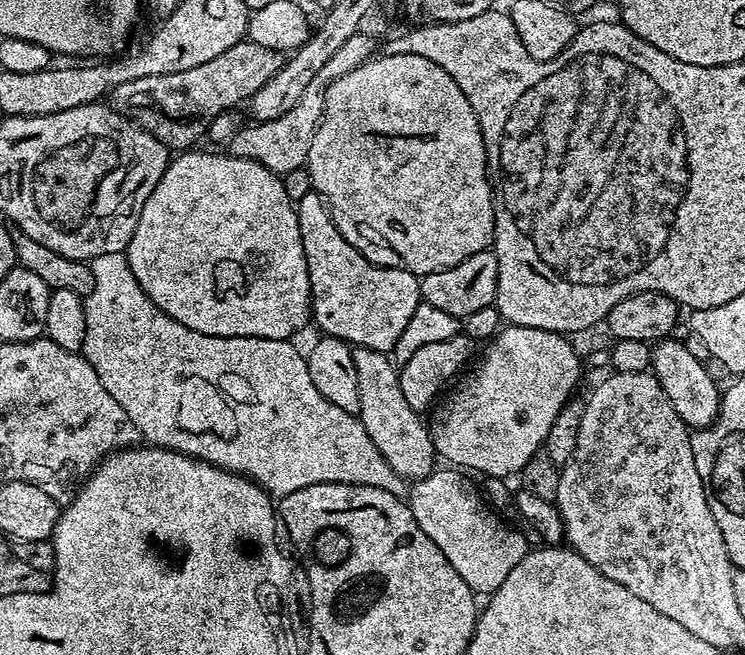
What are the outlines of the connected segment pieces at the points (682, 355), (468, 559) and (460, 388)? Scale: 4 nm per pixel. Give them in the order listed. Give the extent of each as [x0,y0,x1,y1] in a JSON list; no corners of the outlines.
[[650,338,722,429],[408,468,530,596],[430,324,580,478]]

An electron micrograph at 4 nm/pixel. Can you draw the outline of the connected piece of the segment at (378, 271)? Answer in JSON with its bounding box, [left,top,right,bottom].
[295,192,422,353]

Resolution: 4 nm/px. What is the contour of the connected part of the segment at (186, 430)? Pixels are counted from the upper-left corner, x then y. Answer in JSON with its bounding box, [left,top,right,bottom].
[82,252,408,498]

